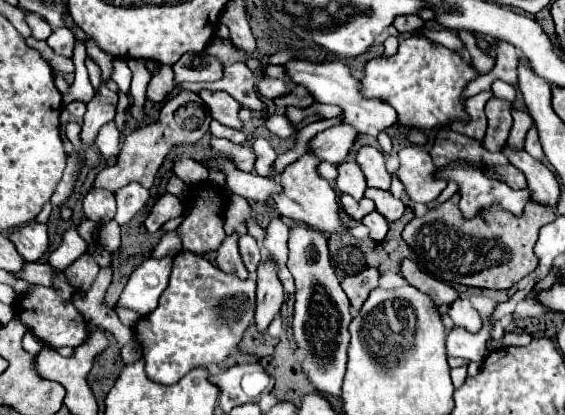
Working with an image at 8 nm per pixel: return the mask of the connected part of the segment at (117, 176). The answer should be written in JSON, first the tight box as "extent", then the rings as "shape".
{"extent":[95,89,211,193],"shape":[[[181,89],[175,97],[171,97],[171,99],[165,101],[165,105],[163,105],[163,109],[161,109],[161,117],[159,117],[159,121],[157,121],[155,125],[147,125],[147,127],[137,129],[135,133],[129,133],[129,135],[125,137],[123,145],[121,145],[123,149],[121,149],[121,155],[119,155],[117,165],[115,165],[115,167],[105,167],[105,169],[101,169],[99,175],[97,175],[97,179],[95,179],[95,187],[103,187],[103,189],[109,189],[109,191],[115,193],[117,189],[125,187],[127,183],[137,181],[137,183],[141,183],[143,187],[151,189],[151,185],[153,185],[153,181],[155,181],[155,173],[159,171],[163,159],[171,153],[171,149],[173,149],[175,145],[195,145],[195,143],[209,131],[209,121],[211,121],[211,117],[209,117],[207,121],[203,121],[203,125],[201,125],[199,129],[195,129],[195,131],[181,131],[181,129],[175,125],[175,121],[173,121],[175,111],[177,111],[181,105],[189,103],[189,101],[201,103],[201,99],[199,99],[197,93],[193,93],[193,91],[183,91],[183,89]]]}

